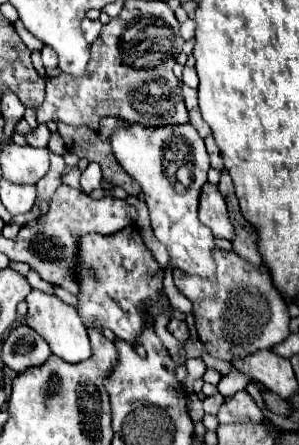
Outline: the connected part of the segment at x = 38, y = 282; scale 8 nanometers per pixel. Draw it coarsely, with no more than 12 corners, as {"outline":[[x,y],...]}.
{"outline":[[35,271],[27,273],[33,289],[53,293],[51,283],[43,281]]}

